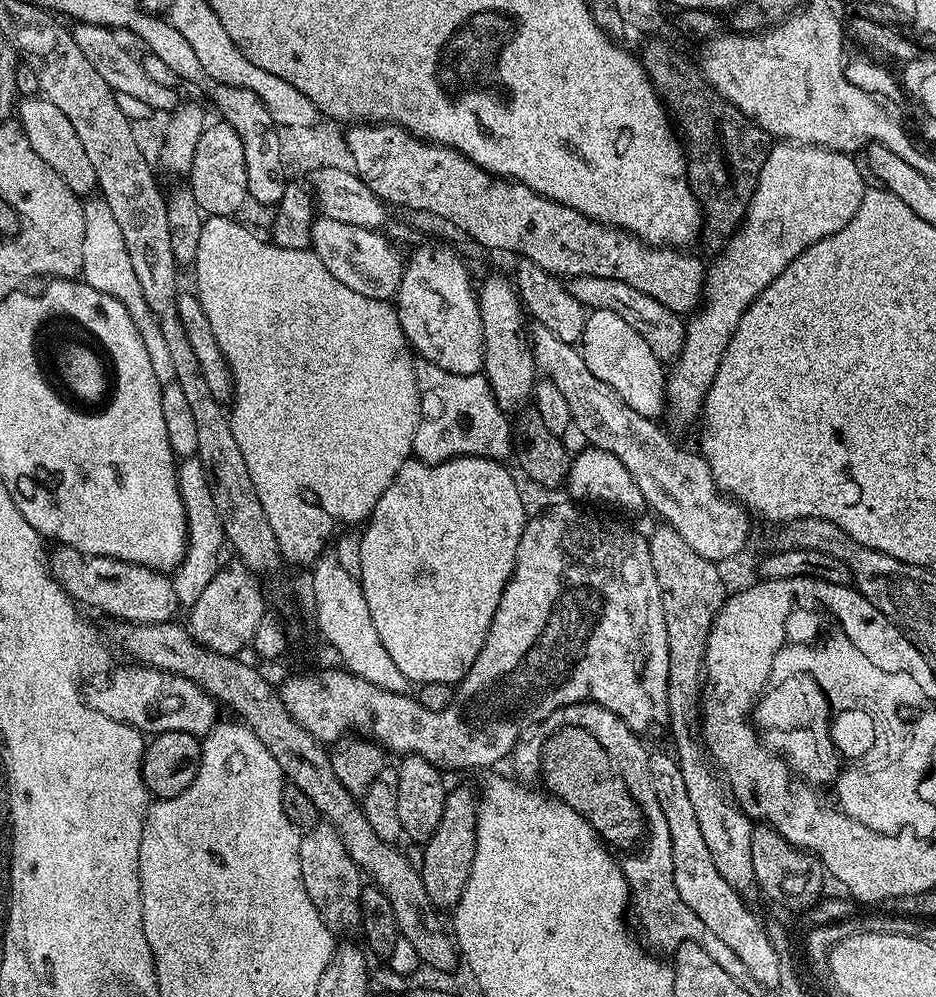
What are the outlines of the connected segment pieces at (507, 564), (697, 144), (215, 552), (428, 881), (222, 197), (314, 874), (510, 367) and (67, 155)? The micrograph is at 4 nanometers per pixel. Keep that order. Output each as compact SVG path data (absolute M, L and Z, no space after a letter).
M455 456L452 460L447 460L441 464L421 464L419 462L409 462L402 466L402 470L398 470L398 474L394 478L394 482L390 482L390 486L386 490L386 494L382 494L382 498L378 498L378 506L374 506L372 515L368 517L363 525L362 531L359 533L360 538L360 571L358 579L362 590L366 594L366 606L370 606L370 618L374 618L374 630L378 630L378 638L382 638L382 646L386 648L386 654L390 654L390 658L394 658L394 666L398 666L398 670L402 674L406 674L406 678L413 685L429 684L430 682L442 682L449 686L459 685L464 679L464 675L470 670L470 666L474 666L474 662L478 658L478 654L482 650L482 646L486 642L486 634L492 625L494 614L498 610L498 602L502 598L504 588L508 585L508 580L512 576L513 570L516 569L516 555L518 554L518 542L524 533L524 525L526 523L526 515L524 516L524 500L520 497L520 488L516 485L516 480L510 473L504 469L505 465L498 460L491 460L485 456Z
M650 41L644 48L642 63L648 81L662 97L682 137L688 185L702 213L702 240L704 236L706 247L719 249L722 238L731 236L744 221L748 201L752 199L760 177L760 168L768 157L770 137L729 100L708 90L692 96L692 84L705 83L703 71L697 65L695 68L682 53L675 52L666 41Z
M184 458L176 469L176 481L180 487L180 496L184 499L184 517L187 520L188 542L184 550L184 559L174 572L176 598L181 605L191 606L210 586L217 569L221 567L220 551L226 548L222 522L218 510L214 510L214 498L210 494L210 482L206 482L206 470L202 470L199 460Z
M452 788L449 791L442 822L438 822L438 830L423 845L424 857L418 860L422 886L426 886L428 901L437 909L455 909L456 903L462 898L462 890L466 890L466 882L470 878L470 870L476 853L476 809L477 793L468 788Z
M225 122L209 123L194 146L192 169L186 173L187 187L192 189L194 202L208 216L235 217L248 196L246 180L246 158L239 134Z
M322 822L301 835L300 865L306 894L310 894L314 910L318 910L322 922L326 922L329 930L341 934L351 928L359 929L362 873L350 854L346 854L346 846L342 846L342 838L338 838L338 830L334 830L334 826Z
M488 276L481 284L479 281L478 303L484 339L482 375L492 387L501 410L506 414L519 413L525 407L523 404L532 400L532 390L538 379L538 369L532 357L532 345L526 335L526 328L524 332L526 309L520 302L520 293L515 283L504 276Z
M36 94L19 101L18 116L19 112L18 123L23 128L34 154L38 154L38 158L42 158L42 162L46 162L46 166L50 166L50 170L54 170L54 174L58 174L58 178L62 178L62 182L70 186L75 196L87 197L88 190L93 189L96 175L78 133L74 131L74 126L70 126L70 118L66 118L66 114L62 114L62 110L54 106L54 102Z

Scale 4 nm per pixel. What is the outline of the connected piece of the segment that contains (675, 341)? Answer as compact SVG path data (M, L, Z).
M574 276L567 281L567 286L570 294L574 294L585 309L610 310L618 314L618 318L630 322L630 326L634 326L634 330L646 338L646 346L650 346L654 358L658 358L661 364L671 365L682 354L686 324L681 313L666 310L666 306L662 306L662 302L654 302L650 294L642 294L642 290L634 290L634 286L626 286L626 282L618 282L614 278Z

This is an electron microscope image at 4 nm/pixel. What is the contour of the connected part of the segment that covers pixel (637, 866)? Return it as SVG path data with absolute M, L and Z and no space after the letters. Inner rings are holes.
M585 702L559 708L548 716L547 723L552 726L575 726L594 734L594 738L602 742L602 750L606 750L620 777L626 782L630 794L636 799L640 811L644 813L648 845L641 856L628 856L622 860L622 867L624 877L628 879L630 912L631 915L632 912L636 915L637 922L644 927L644 936L649 944L647 947L657 948L652 949L657 953L672 954L686 942L694 942L702 946L706 954L710 954L710 958L714 958L714 962L718 962L718 966L726 970L726 974L730 974L735 980L743 981L748 971L746 966L742 966L738 954L734 954L734 950L730 950L730 946L726 946L726 942L722 942L722 938L710 931L706 922L702 922L702 918L698 918L698 914L694 914L694 910L690 910L690 906L682 902L682 894L678 894L678 886L674 886L674 854L670 842L670 826L666 826L666 814L662 814L662 806L650 778L650 748L640 741L643 739L633 728L628 728L626 722L622 722L622 718L618 718L601 704Z

